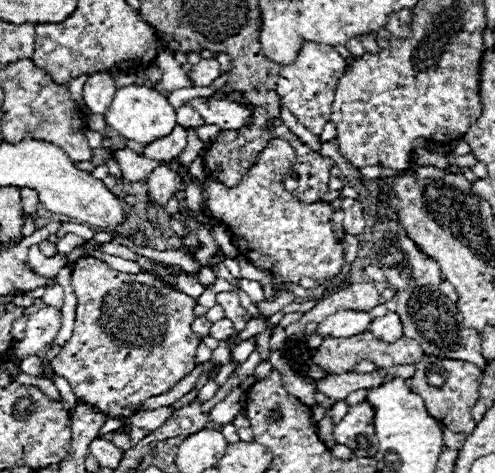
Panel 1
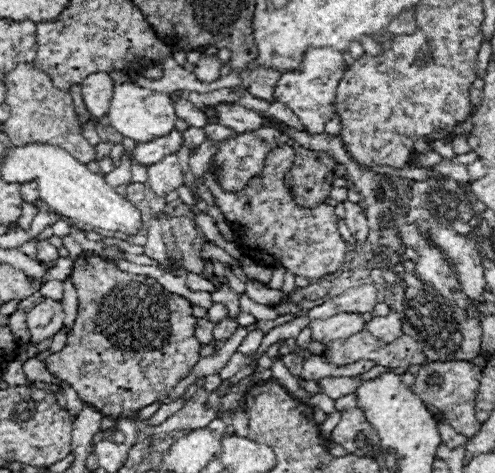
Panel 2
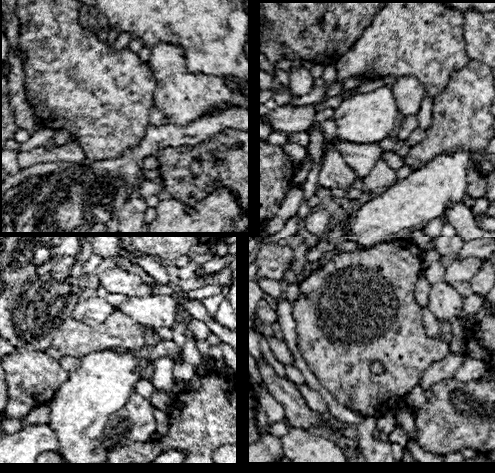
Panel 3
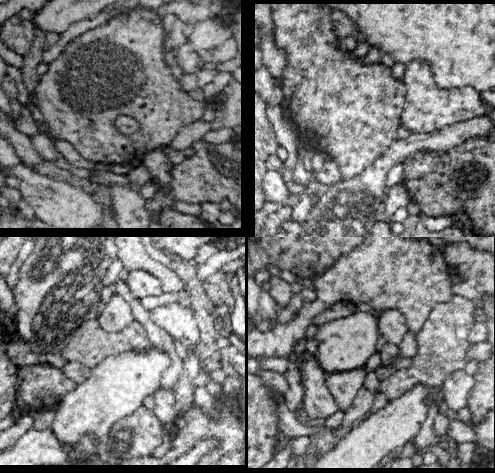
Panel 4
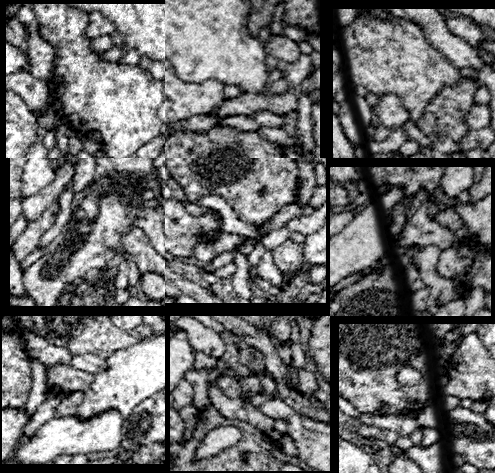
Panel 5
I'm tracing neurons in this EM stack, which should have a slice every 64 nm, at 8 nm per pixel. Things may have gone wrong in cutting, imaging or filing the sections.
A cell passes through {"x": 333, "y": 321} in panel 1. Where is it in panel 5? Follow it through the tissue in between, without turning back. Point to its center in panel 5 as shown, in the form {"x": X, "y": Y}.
{"x": 205, "y": 340}

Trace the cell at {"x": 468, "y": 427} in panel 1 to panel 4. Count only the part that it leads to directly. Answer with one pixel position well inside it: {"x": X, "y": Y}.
{"x": 39, "y": 389}

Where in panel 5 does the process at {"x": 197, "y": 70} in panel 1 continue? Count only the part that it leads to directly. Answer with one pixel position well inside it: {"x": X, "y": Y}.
{"x": 286, "y": 50}

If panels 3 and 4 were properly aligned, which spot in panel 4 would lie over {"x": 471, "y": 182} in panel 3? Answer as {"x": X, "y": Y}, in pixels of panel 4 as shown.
{"x": 450, "y": 401}

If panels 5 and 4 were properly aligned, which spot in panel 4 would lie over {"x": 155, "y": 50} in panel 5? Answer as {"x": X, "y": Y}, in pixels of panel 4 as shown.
{"x": 394, "y": 53}

